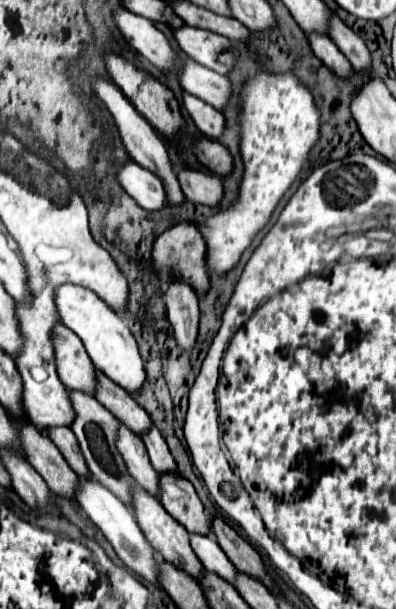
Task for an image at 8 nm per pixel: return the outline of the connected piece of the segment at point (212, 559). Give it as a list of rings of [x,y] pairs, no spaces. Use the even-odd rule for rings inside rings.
[[[191,534],[191,548],[197,554],[197,558],[201,560],[201,564],[205,566],[205,570],[211,570],[219,574],[221,578],[225,578],[227,582],[233,582],[237,570],[229,562],[225,552],[219,548],[215,538],[209,538],[203,534]]]

